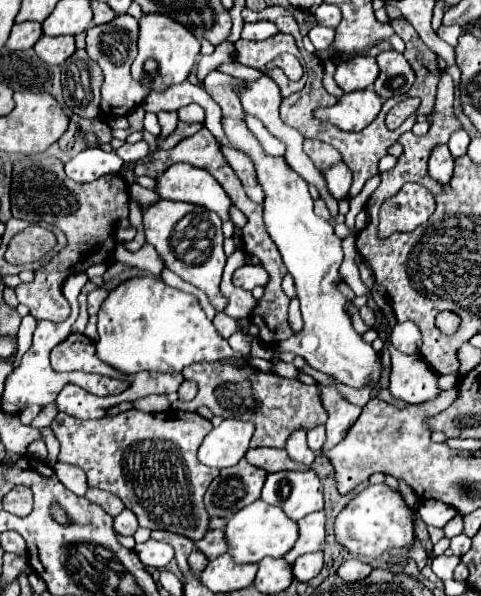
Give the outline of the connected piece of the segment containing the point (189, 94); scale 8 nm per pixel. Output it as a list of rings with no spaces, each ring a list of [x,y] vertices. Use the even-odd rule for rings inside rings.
[[[190,81],[186,83],[180,83],[176,87],[168,87],[166,91],[162,93],[156,93],[152,91],[142,107],[146,111],[152,111],[152,113],[160,113],[160,111],[178,111],[180,107],[184,105],[190,105],[190,103],[198,103],[204,111],[206,111],[206,127],[212,131],[212,135],[222,143],[222,145],[230,145],[230,141],[226,139],[224,135],[224,129],[222,129],[222,123],[220,123],[220,107],[214,103],[214,99],[206,93],[206,89],[202,89],[200,85],[194,85]]]

